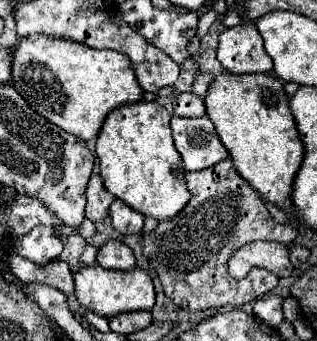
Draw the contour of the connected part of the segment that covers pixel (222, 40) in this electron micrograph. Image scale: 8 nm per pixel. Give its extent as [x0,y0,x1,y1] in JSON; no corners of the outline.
[217,17,273,74]

